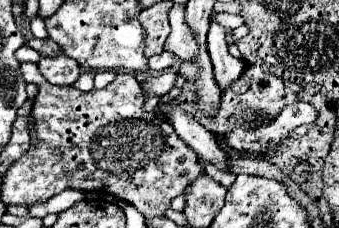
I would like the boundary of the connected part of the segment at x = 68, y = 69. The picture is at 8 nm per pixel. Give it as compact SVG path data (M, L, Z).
M62 51L54 59L42 57L38 61L38 69L42 77L52 85L72 85L80 75L80 65L74 59L66 57Z

